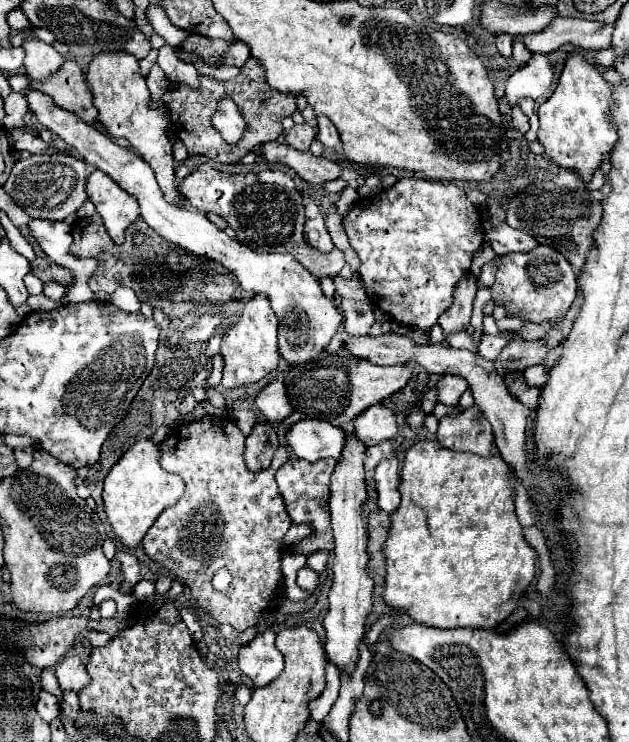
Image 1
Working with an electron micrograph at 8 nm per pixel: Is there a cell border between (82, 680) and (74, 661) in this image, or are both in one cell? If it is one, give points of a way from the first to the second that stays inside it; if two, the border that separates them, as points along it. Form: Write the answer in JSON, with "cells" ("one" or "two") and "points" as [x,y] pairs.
{"cells":"one","points":[[80,677]]}

